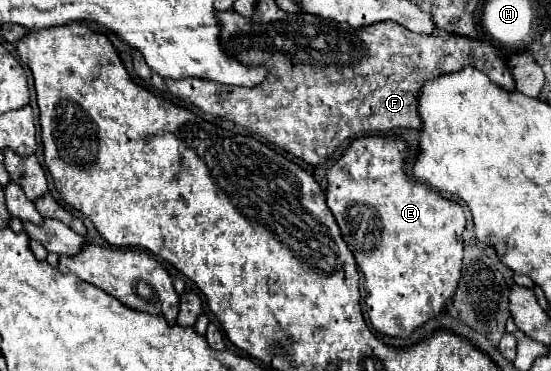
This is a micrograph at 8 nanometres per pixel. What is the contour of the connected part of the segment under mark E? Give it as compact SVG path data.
M365 136L351 142L333 168L327 170L327 206L333 212L343 240L353 252L359 270L365 276L367 314L373 328L391 338L407 338L431 318L445 310L447 300L455 296L461 278L465 214L459 204L441 198L435 190L409 180L403 172L405 142L399 138Z

